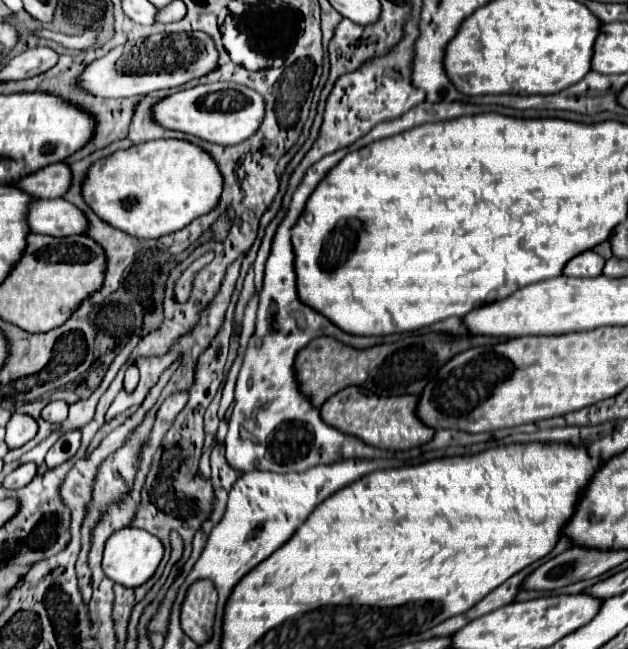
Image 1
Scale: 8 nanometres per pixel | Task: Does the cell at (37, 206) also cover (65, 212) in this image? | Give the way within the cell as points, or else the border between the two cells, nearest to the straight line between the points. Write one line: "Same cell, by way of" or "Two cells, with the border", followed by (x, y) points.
Same cell, by way of (52, 208)

